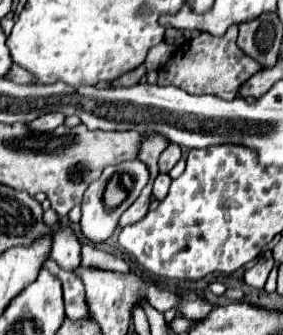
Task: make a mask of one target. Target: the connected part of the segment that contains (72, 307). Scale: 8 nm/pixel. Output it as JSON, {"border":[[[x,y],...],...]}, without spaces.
{"border":[[[48,259],[44,263],[44,267],[62,281],[66,317],[68,319],[92,319],[88,313],[88,305],[86,305],[86,297],[84,297],[84,283],[80,281],[80,275],[60,269],[52,259]]]}

